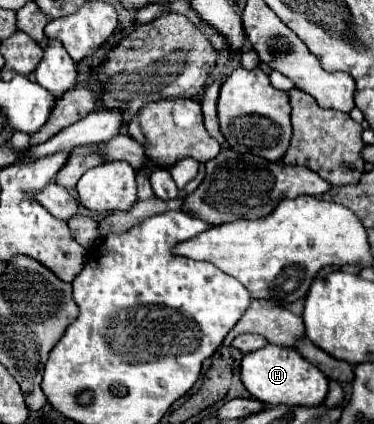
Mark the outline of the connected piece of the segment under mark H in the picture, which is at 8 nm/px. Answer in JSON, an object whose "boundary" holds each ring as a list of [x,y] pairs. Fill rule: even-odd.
{"boundary":[[[267,345],[265,349],[259,349],[255,353],[243,355],[241,361],[241,381],[245,389],[255,397],[257,401],[269,403],[269,405],[321,405],[327,395],[327,377],[311,365],[297,349],[287,349],[279,345]]]}

